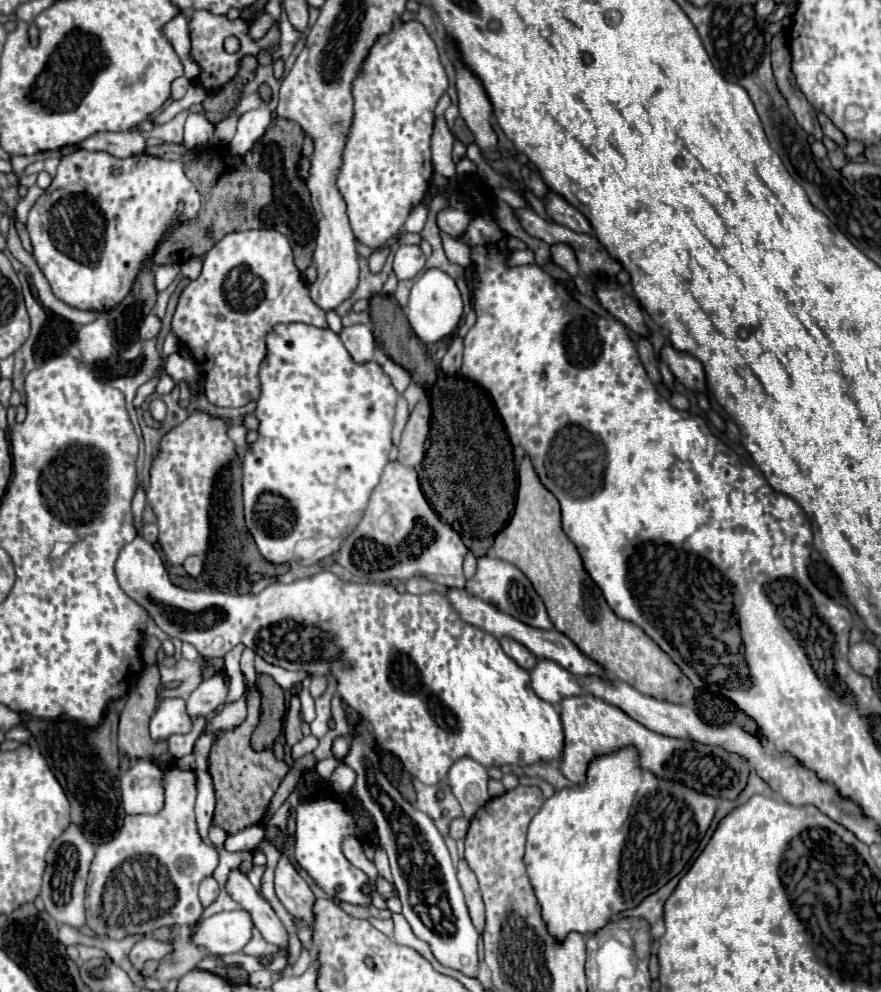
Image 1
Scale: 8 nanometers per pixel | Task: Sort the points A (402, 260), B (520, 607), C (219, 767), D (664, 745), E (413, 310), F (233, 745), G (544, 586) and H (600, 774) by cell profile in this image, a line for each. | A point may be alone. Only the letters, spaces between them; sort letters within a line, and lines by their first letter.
A
B
C F
D
E
G
H

